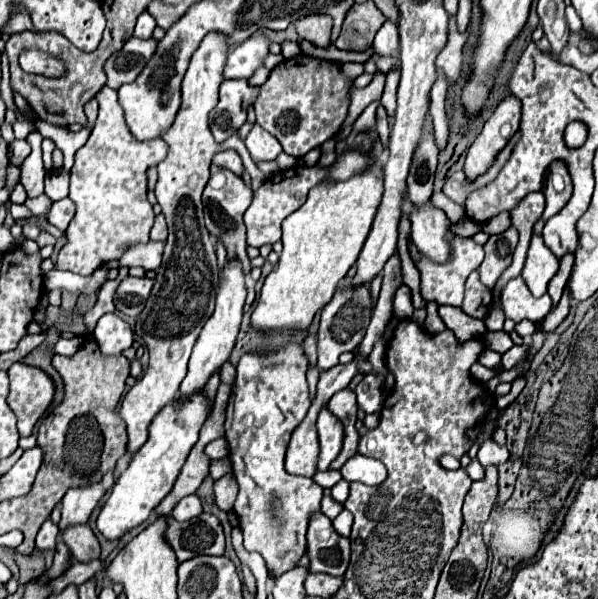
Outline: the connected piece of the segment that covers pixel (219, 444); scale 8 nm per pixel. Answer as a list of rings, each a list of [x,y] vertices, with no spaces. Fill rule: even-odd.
[[[216,439],[216,441],[212,441],[210,445],[206,445],[206,455],[208,455],[210,459],[222,459],[222,457],[226,457],[226,455],[228,455],[228,445],[226,445],[226,441],[224,441],[224,439]]]

